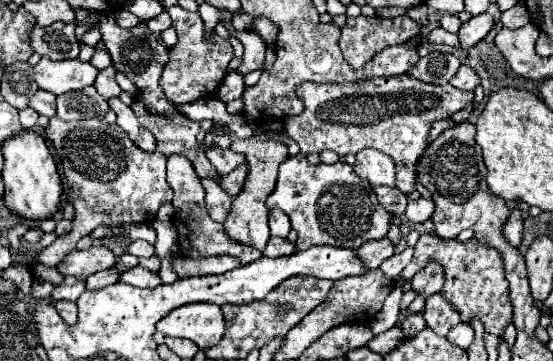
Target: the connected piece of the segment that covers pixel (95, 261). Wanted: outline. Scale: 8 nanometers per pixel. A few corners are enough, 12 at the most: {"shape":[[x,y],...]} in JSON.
{"shape":[[106,246],[72,250],[58,264],[64,276],[86,280],[116,264]]}

